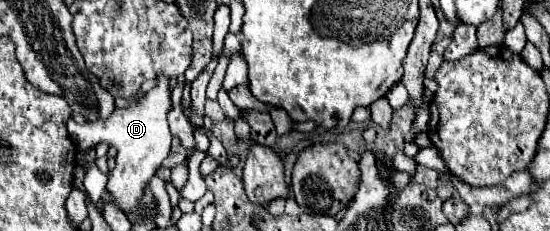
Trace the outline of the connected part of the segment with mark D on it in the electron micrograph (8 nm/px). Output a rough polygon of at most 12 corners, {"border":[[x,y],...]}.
{"border":[[168,78],[92,124],[68,120],[77,150],[118,150],[106,190],[138,214],[170,152]]}

